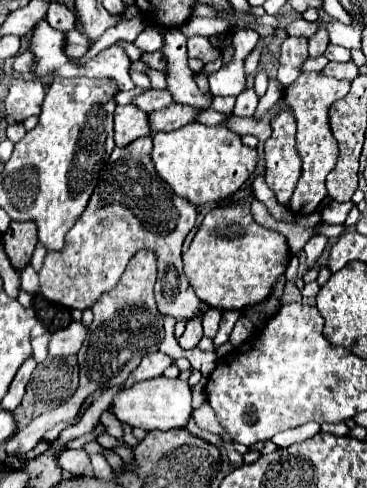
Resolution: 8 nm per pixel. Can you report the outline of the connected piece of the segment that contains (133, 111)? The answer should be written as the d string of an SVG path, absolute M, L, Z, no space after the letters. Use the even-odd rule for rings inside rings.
M126 104L118 106L114 114L114 142L116 146L128 146L136 138L150 136L152 128L148 122L148 114L138 106Z

